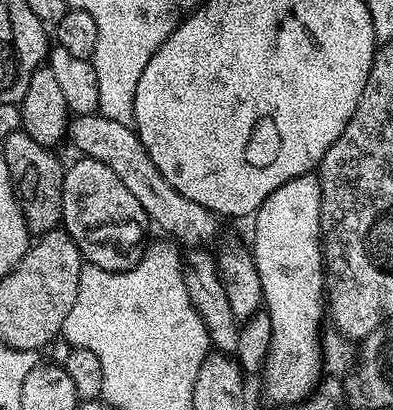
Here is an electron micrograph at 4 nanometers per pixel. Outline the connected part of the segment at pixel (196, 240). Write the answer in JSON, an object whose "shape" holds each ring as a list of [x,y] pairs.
{"shape":[[[100,114],[74,115],[67,124],[67,140],[78,148],[81,156],[95,158],[95,162],[103,162],[103,166],[115,170],[119,182],[123,182],[123,186],[135,194],[139,206],[143,206],[150,221],[156,227],[158,224],[167,235],[174,236],[169,238],[182,240],[188,246],[205,246],[208,240],[216,238],[218,217],[199,206],[199,202],[185,200],[170,186],[167,178],[159,174],[155,162],[151,162],[143,142],[130,125],[115,122]]]}

